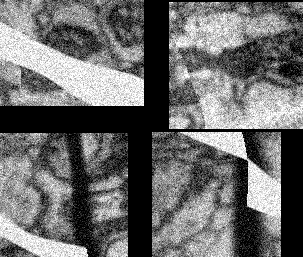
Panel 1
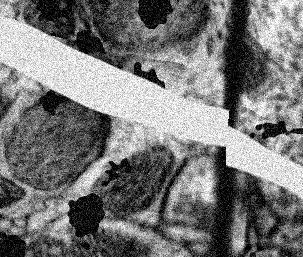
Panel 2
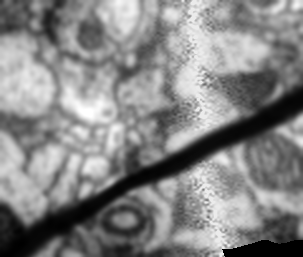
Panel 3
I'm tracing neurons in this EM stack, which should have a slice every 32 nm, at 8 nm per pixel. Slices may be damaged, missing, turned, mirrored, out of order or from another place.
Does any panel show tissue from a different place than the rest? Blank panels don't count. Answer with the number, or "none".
2

